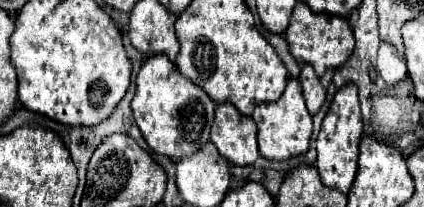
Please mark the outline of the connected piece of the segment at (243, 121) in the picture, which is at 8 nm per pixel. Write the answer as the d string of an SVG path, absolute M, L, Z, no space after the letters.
M231 102L217 104L215 122L211 126L211 142L231 164L247 166L259 156L257 130L251 116L239 114Z

